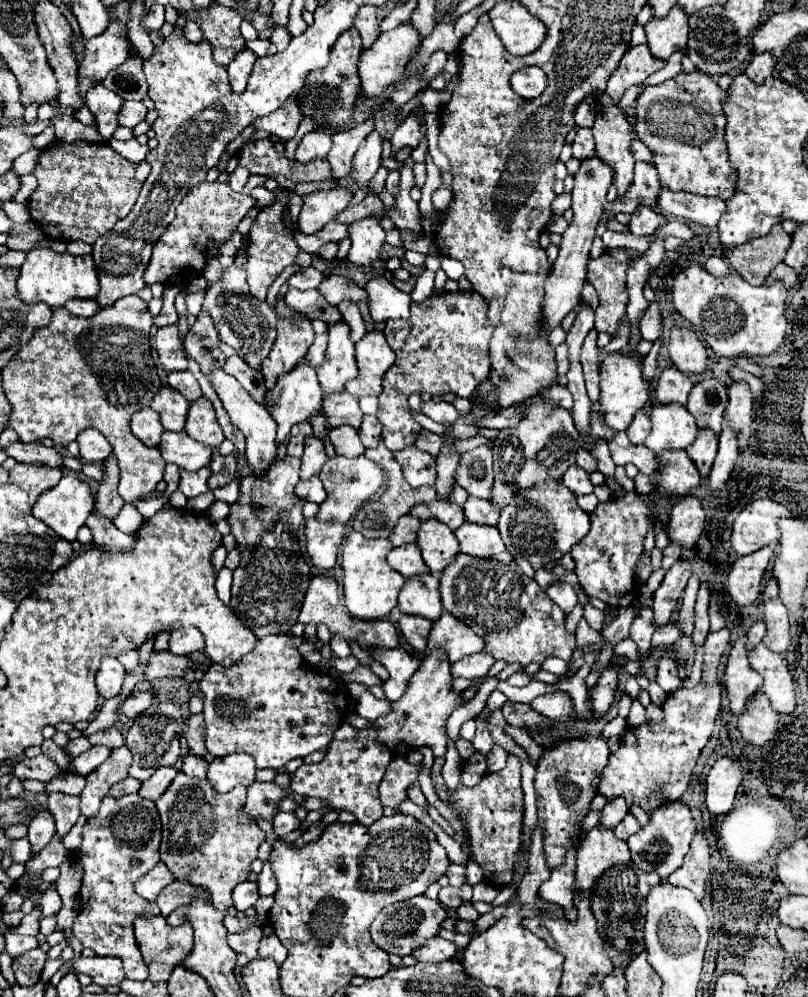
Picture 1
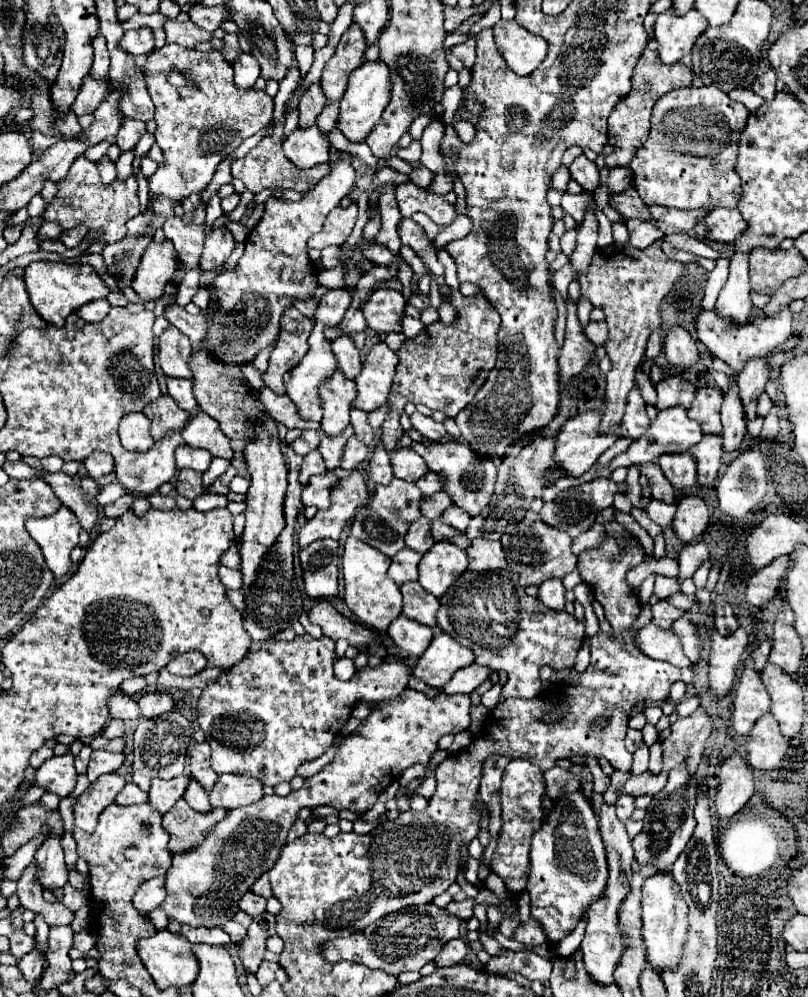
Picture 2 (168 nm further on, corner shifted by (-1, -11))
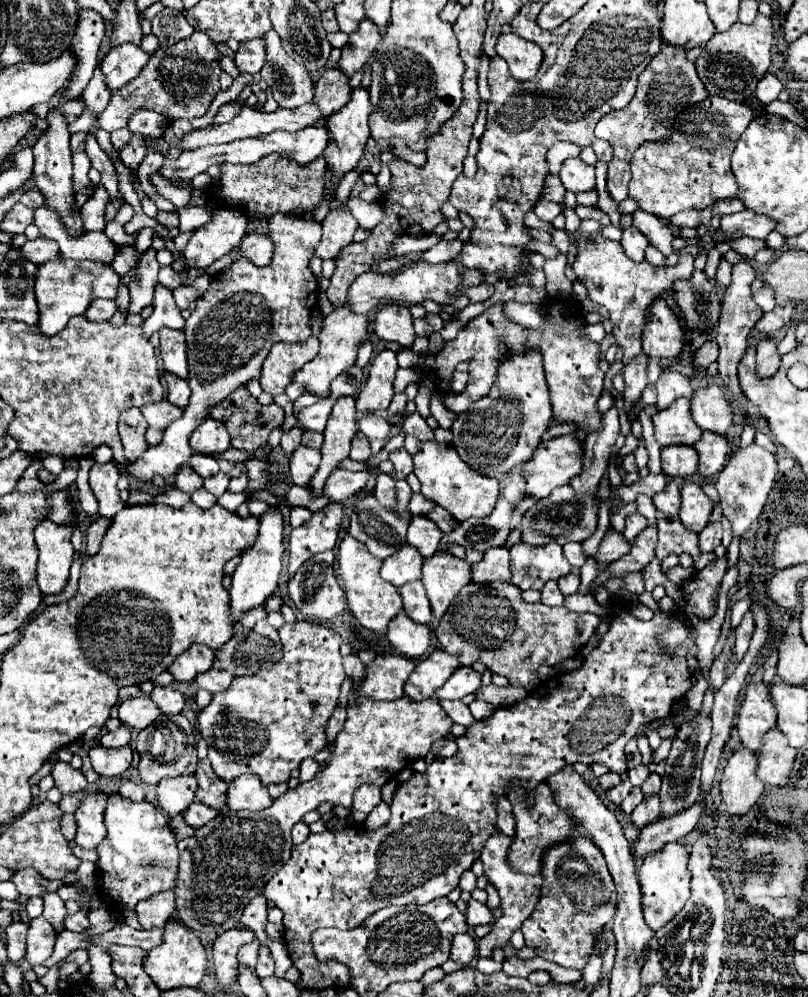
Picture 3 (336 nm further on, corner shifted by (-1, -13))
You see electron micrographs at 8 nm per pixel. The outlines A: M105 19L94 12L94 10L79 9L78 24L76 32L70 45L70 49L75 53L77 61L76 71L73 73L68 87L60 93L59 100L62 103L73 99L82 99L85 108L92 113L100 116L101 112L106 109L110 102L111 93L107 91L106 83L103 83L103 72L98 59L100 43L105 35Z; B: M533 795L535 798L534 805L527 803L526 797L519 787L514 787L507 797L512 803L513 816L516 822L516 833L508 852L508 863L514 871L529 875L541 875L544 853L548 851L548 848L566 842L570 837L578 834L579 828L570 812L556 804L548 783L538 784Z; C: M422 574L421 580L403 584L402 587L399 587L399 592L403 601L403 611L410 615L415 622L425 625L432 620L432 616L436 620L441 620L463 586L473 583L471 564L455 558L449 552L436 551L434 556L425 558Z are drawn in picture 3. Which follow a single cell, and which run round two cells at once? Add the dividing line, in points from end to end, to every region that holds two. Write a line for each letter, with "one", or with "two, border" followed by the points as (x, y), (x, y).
A: two, border (99, 66), (93, 71), (80, 97)
B: one
C: two, border (421, 580), (430, 604), (430, 611), (433, 615)

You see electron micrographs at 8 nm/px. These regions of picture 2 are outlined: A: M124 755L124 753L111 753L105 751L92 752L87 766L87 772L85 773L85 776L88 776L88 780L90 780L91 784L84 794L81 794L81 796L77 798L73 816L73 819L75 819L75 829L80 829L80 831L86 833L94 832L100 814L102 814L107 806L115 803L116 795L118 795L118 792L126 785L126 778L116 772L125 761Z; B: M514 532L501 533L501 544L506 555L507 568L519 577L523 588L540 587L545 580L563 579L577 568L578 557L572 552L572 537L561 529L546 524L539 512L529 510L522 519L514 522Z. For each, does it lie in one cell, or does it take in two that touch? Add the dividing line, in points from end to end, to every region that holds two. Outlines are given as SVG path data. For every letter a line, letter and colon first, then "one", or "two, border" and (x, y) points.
A: two, border (115, 772), (103, 773), (96, 781), (91, 783)
B: one

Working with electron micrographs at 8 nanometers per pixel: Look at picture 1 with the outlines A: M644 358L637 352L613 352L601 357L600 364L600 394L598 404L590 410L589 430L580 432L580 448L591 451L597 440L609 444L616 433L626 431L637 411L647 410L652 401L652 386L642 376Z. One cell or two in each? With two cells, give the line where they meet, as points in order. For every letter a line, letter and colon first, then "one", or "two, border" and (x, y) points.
A: one

